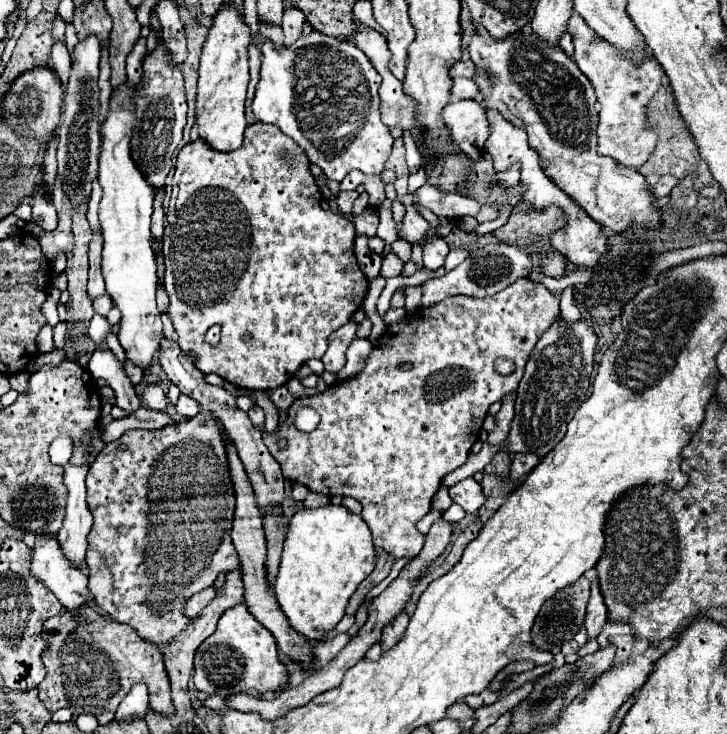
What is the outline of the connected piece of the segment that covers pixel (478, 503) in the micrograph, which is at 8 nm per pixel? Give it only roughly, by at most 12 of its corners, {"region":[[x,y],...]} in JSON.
{"region":[[467,478],[449,488],[453,502],[467,514],[485,504],[481,484]]}

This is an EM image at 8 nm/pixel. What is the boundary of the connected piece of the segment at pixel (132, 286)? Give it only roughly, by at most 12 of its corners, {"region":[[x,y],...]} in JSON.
{"region":[[135,90],[109,100],[99,160],[105,290],[145,374],[161,346],[153,190],[129,148]]}

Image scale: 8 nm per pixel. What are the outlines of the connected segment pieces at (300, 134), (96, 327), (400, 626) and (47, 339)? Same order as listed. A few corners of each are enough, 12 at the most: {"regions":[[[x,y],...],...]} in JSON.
{"regions":[[[315,30],[263,44],[253,114],[329,180],[383,172],[379,72]],[[95,314],[89,324],[89,336],[95,344],[105,342],[107,320]],[[403,612],[383,630],[381,650],[387,652],[403,636],[409,616]],[[53,328],[39,332],[37,348],[43,354],[55,350]]]}

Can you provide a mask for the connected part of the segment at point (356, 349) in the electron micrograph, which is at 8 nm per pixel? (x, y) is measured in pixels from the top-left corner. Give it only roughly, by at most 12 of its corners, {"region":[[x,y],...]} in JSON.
{"region":[[351,342],[339,380],[355,376],[371,352],[369,342]]}

